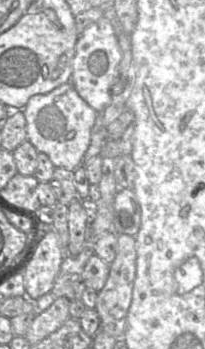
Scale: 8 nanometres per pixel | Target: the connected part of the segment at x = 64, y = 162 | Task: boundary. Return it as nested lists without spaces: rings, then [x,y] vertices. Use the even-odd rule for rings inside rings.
[[[71,82],[47,94],[31,96],[22,111],[26,119],[27,140],[38,152],[45,153],[54,167],[74,172],[79,166],[84,166],[84,156],[99,113],[79,96]]]

